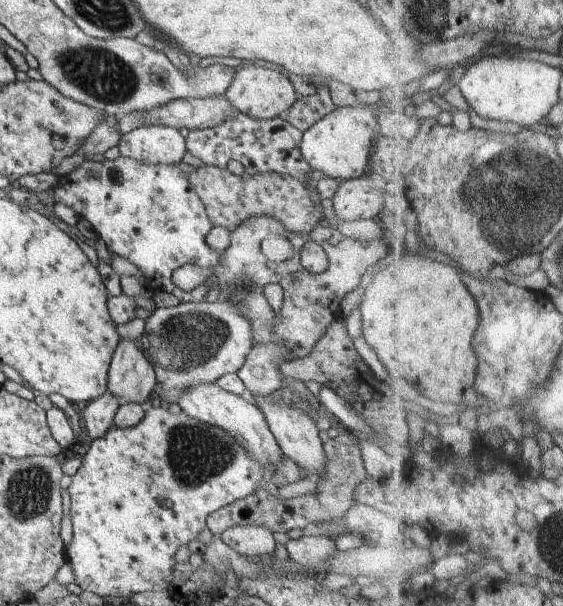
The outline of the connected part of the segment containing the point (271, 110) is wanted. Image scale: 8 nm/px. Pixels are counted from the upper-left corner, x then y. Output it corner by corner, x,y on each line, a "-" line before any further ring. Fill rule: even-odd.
254,64
236,68
232,84
225,94
227,101
236,110
256,120
270,120
284,116
294,106
298,96
287,74
282,75
272,67

